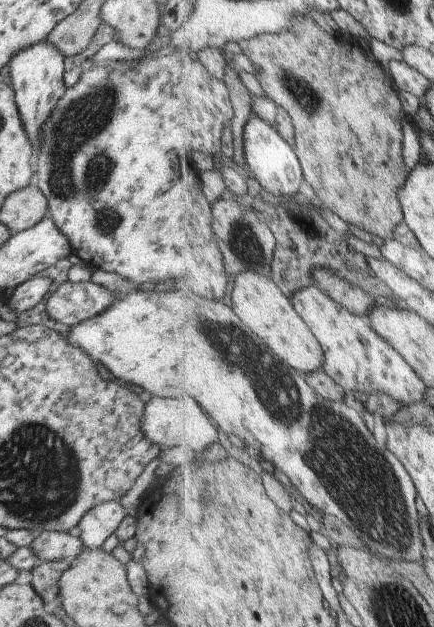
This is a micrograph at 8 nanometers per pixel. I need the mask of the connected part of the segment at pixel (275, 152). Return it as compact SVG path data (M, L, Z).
M252 113L250 121L248 121L248 125L244 129L243 139L250 174L262 185L266 192L274 196L296 195L298 191L301 191L302 187L306 186L298 155L294 153L290 143L268 121L264 121L262 117Z

